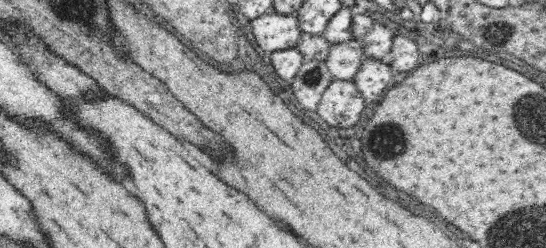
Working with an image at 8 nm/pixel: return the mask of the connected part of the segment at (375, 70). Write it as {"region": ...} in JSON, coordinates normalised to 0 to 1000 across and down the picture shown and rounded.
{"region":[[[670,230],[645,323],[674,415],[696,399],[700,367],[718,335],[720,298],[722,286],[711,258]]]}

